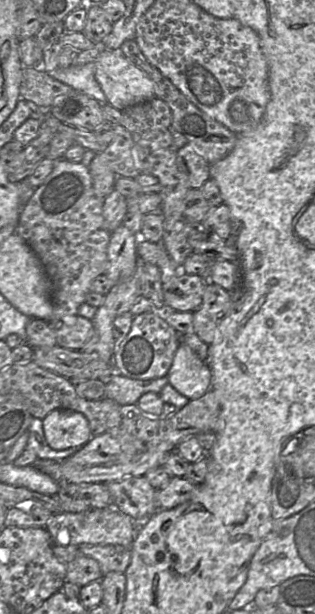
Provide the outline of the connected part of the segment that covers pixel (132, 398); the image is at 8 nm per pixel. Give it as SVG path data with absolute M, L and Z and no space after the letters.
M115 373L103 382L105 383L105 398L112 399L120 405L131 405L136 404L144 393L154 392L159 394L169 381L167 376L139 380Z

